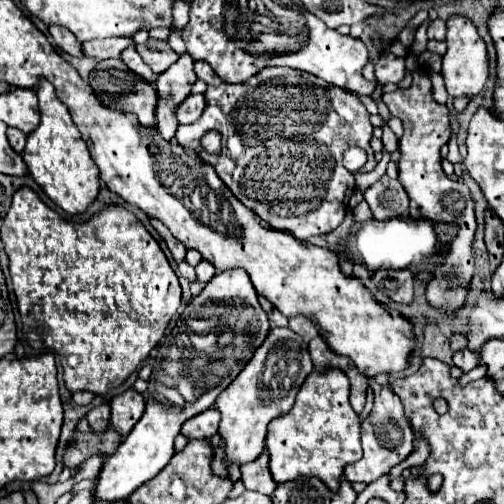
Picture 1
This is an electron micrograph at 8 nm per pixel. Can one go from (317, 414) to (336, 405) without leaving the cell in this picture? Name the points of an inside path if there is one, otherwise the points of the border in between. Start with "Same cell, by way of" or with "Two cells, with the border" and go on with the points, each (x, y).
Same cell, by way of (330, 414)

